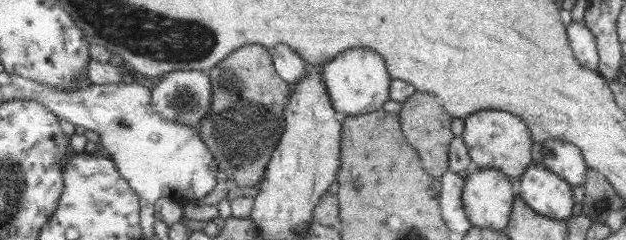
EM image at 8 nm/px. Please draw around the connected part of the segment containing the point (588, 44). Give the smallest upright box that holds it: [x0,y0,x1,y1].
[567,21,599,71]

